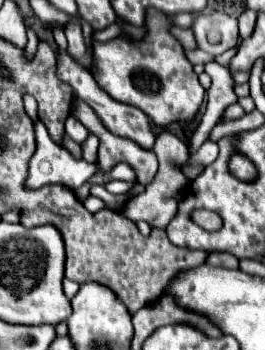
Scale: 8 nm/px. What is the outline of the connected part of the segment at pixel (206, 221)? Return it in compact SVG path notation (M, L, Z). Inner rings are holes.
M197 210L196 224L208 231L216 231L222 227L222 219L216 212L209 210Z

